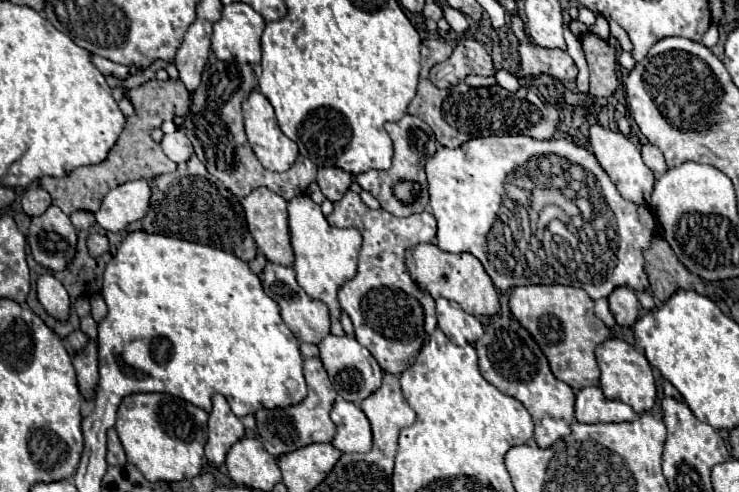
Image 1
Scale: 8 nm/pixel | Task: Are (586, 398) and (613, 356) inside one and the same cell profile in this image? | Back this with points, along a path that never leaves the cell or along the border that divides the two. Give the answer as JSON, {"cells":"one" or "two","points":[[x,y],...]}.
{"cells":"two","points":[[599,386],[607,399],[627,403],[640,416]]}

